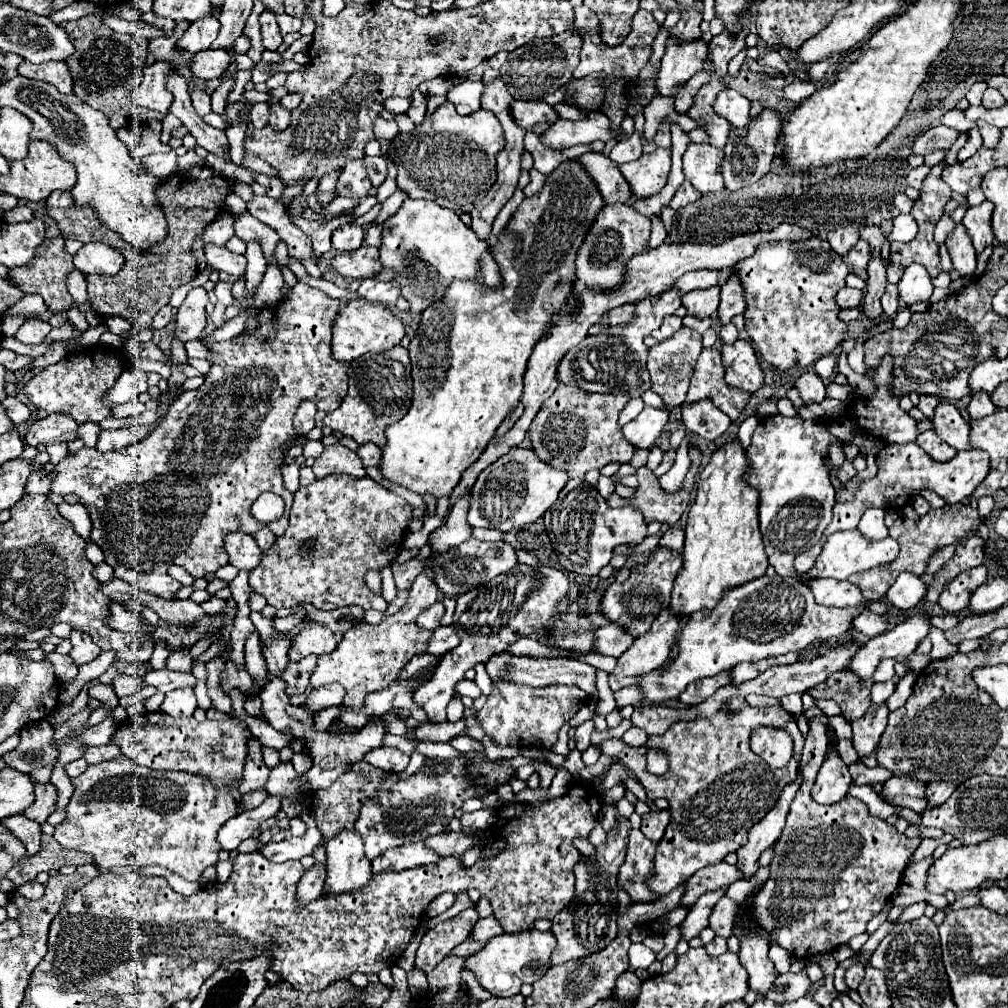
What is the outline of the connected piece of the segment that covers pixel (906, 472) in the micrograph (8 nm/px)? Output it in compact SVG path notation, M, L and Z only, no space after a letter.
M915 442L911 444L887 444L877 454L877 476L871 480L863 480L857 490L847 490L845 486L835 494L833 518L825 528L819 542L825 542L829 534L837 530L853 530L859 524L861 514L867 508L883 508L883 510L897 510L903 508L915 494L915 490L933 490L945 498L947 504L957 504L963 498L971 496L975 488L985 480L989 472L989 456L983 450L963 450L957 452L949 462L935 462L927 452L923 452Z

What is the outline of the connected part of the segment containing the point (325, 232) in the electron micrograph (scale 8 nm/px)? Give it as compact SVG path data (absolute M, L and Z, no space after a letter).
M291 214L291 222L295 222L295 226L299 226L313 240L313 252L317 256L327 254L331 250L333 232L339 226L343 226L347 222L353 222L353 220L355 220L353 216L341 216L341 218L331 218L327 222L311 222L311 220L303 220L303 218Z

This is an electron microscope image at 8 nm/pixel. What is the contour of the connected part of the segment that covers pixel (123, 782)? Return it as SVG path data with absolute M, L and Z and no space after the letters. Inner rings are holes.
M127 756L89 766L79 778L73 780L75 792L67 806L67 818L55 826L55 840L63 848L91 854L101 868L141 868L147 864L165 866L185 880L199 880L207 866L217 864L219 842L215 840L219 828L237 814L235 798L227 788L215 788L203 776L191 772L159 772L147 766L139 766Z

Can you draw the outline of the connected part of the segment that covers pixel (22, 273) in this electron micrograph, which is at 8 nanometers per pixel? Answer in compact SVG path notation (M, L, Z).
M61 236L43 240L43 244L35 250L35 256L31 258L31 264L21 266L21 268L9 268L9 282L13 286L17 286L19 290L23 290L23 294L41 294L45 300L45 306L51 314L67 312L75 306L75 300L67 292L67 284L65 284L67 276L75 270L75 266L73 266L73 256L69 256L63 250L63 244L65 244L65 240Z

